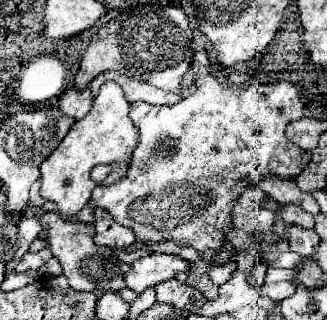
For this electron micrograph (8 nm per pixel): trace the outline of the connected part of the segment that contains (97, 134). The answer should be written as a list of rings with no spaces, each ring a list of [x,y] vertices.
[[[115,81],[103,83],[89,115],[79,119],[71,127],[67,137],[59,143],[59,147],[41,163],[41,197],[53,201],[59,207],[61,215],[77,219],[77,213],[89,203],[91,191],[95,187],[95,183],[89,177],[91,169],[95,165],[117,163],[117,169],[113,169],[105,177],[103,185],[119,181],[129,169],[131,153],[137,143],[139,143],[139,131],[129,119],[129,103],[123,97],[121,85],[117,85]]]

